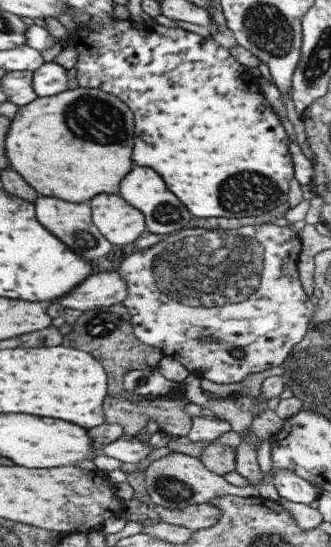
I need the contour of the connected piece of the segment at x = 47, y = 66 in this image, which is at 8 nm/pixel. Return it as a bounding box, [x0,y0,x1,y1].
[31,61,67,97]

